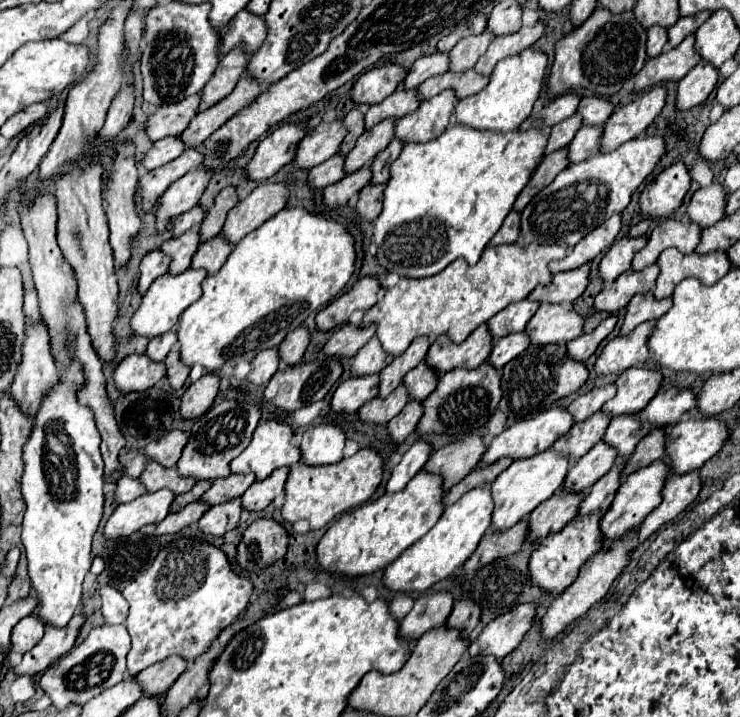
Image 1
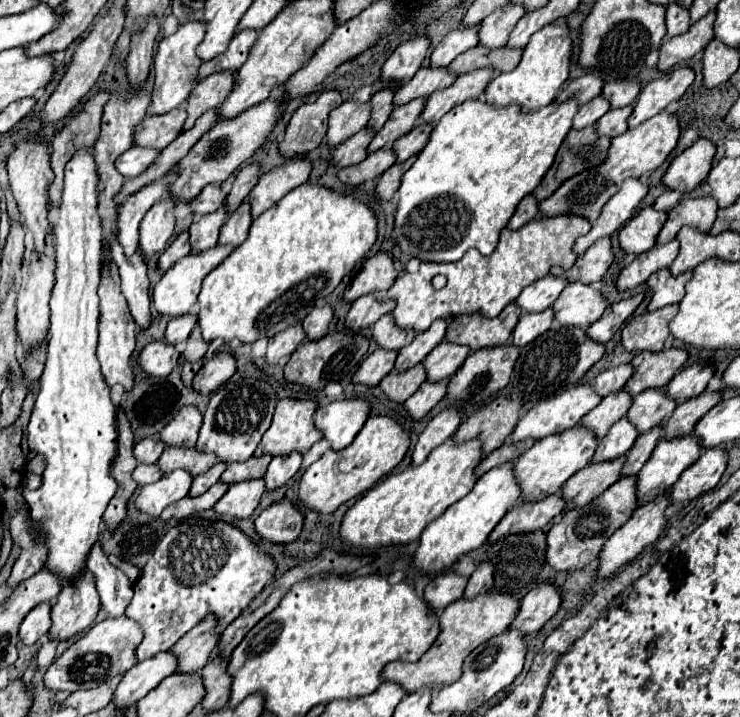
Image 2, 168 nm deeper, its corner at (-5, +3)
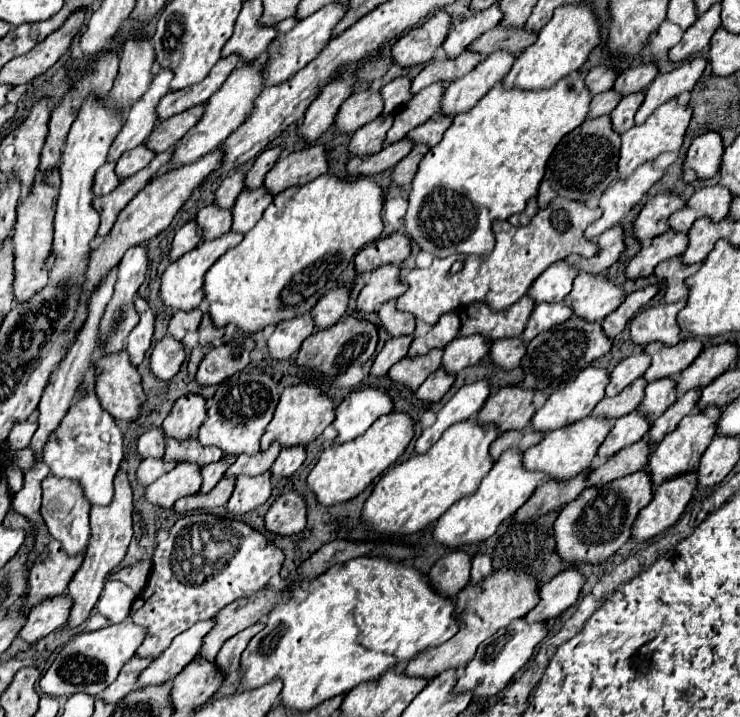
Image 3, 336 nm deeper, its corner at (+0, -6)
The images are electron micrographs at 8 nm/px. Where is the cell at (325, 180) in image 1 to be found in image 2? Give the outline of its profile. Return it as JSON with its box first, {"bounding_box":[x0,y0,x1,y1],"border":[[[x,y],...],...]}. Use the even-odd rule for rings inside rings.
{"bounding_box":[332,127,376,167],"border":[[[364,127],[360,133],[348,137],[344,143],[340,143],[334,149],[332,165],[348,167],[348,165],[356,165],[356,163],[364,161],[368,157],[368,145],[374,139],[374,135],[376,135],[376,131]]]}

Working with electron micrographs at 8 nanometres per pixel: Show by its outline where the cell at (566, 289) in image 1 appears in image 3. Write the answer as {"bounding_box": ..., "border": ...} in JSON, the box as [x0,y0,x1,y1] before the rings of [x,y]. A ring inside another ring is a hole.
{"bounding_box":[565,224,623,274],"border":[[[617,224],[615,228],[611,228],[611,232],[603,232],[603,236],[599,236],[597,240],[597,254],[589,260],[581,258],[581,256],[567,256],[565,262],[573,268],[577,268],[579,272],[587,272],[587,274],[603,274],[611,264],[617,262],[619,254],[623,252],[623,236],[621,236],[623,228],[621,224]]]}

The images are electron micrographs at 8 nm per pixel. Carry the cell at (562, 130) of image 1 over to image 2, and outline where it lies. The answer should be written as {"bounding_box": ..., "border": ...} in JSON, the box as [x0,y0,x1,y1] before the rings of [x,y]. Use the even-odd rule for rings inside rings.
{"bounding_box":[574,95,610,129],"border":[[[602,95],[590,99],[590,101],[584,103],[584,105],[580,107],[580,111],[576,113],[576,117],[574,117],[574,129],[584,129],[584,127],[596,123],[596,119],[600,119],[608,109],[610,109],[610,103],[608,103],[608,99],[604,99]]]}

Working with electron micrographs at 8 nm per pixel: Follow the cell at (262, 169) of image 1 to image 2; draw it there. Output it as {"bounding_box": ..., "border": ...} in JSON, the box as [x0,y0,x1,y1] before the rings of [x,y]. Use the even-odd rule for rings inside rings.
{"bounding_box":[280,91,342,157],"border":[[[322,91],[316,99],[302,103],[288,123],[280,151],[286,157],[298,157],[316,149],[326,135],[328,113],[340,103],[342,95],[338,91]]]}

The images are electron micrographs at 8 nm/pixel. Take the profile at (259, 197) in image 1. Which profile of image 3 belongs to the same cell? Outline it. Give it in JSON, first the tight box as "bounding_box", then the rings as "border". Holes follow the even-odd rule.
{"bounding_box":[263,144,327,196],"border":[[[307,144],[303,150],[299,152],[293,152],[285,158],[281,158],[265,176],[263,180],[263,186],[265,190],[271,194],[271,196],[277,196],[279,192],[287,190],[289,186],[301,186],[301,184],[307,184],[311,180],[315,180],[317,176],[325,174],[327,172],[327,158],[325,158],[325,150],[321,144]]]}

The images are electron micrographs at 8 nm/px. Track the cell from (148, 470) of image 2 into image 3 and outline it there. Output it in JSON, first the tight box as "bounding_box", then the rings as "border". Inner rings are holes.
{"bounding_box":[137,460,173,486],"border":[[[143,460],[137,468],[137,480],[141,486],[149,486],[163,474],[167,474],[173,468],[173,464],[167,464],[163,460]]]}

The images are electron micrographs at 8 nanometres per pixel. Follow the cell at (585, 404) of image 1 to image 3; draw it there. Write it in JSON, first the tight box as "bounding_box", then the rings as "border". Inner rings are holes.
{"bounding_box":[605,352,649,396],"border":[[[645,352],[635,354],[625,358],[623,362],[619,362],[613,370],[611,370],[611,378],[609,384],[605,388],[605,396],[615,396],[619,394],[625,386],[629,386],[631,382],[635,382],[639,376],[643,376],[643,372],[649,368],[649,360],[645,356]]]}

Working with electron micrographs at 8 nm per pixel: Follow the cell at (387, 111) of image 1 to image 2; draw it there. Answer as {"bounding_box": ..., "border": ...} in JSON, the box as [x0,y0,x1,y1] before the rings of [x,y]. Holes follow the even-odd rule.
{"bounding_box":[394,67,458,105],"border":[[[420,67],[418,73],[408,83],[396,89],[394,103],[402,105],[416,97],[428,97],[436,89],[448,87],[452,81],[456,81],[456,77],[458,75],[448,71],[448,67]]]}

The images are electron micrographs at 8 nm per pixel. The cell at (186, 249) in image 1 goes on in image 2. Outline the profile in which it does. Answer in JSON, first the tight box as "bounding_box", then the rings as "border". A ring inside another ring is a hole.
{"bounding_box":[190,207,228,251],"border":[[[220,207],[214,213],[202,215],[200,219],[196,219],[190,227],[190,243],[192,243],[192,251],[204,251],[210,249],[218,243],[218,235],[220,235],[220,227],[226,223],[228,219],[228,211],[226,207]]]}

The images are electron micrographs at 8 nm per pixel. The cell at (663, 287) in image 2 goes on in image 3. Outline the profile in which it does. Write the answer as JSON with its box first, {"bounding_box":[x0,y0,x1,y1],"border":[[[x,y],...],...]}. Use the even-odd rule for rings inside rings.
{"bounding_box":[655,258,699,304],"border":[[[671,258],[671,260],[663,262],[663,264],[659,264],[655,268],[655,278],[659,278],[659,282],[665,286],[663,302],[673,304],[673,302],[679,302],[681,298],[685,298],[687,296],[685,278],[689,278],[697,270],[699,270],[699,264],[685,266],[681,262],[681,258]]]}

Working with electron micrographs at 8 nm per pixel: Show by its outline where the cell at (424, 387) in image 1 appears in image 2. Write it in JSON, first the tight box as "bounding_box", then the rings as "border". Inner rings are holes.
{"bounding_box":[424,341,470,381],"border":[[[442,341],[442,343],[436,345],[434,351],[424,359],[424,367],[426,367],[428,379],[430,379],[430,381],[450,379],[452,373],[456,373],[456,371],[462,367],[462,363],[466,361],[468,353],[470,353],[470,347]]]}

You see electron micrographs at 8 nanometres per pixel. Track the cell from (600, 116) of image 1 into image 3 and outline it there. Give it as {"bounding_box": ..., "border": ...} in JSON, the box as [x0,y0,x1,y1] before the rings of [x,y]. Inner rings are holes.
{"bounding_box":[613,64,657,96],"border":[[[647,64],[647,66],[635,66],[635,68],[629,68],[625,70],[617,80],[615,80],[615,86],[613,90],[621,96],[627,96],[627,94],[635,94],[635,92],[641,92],[645,90],[651,80],[657,76],[657,66],[655,64]]]}

